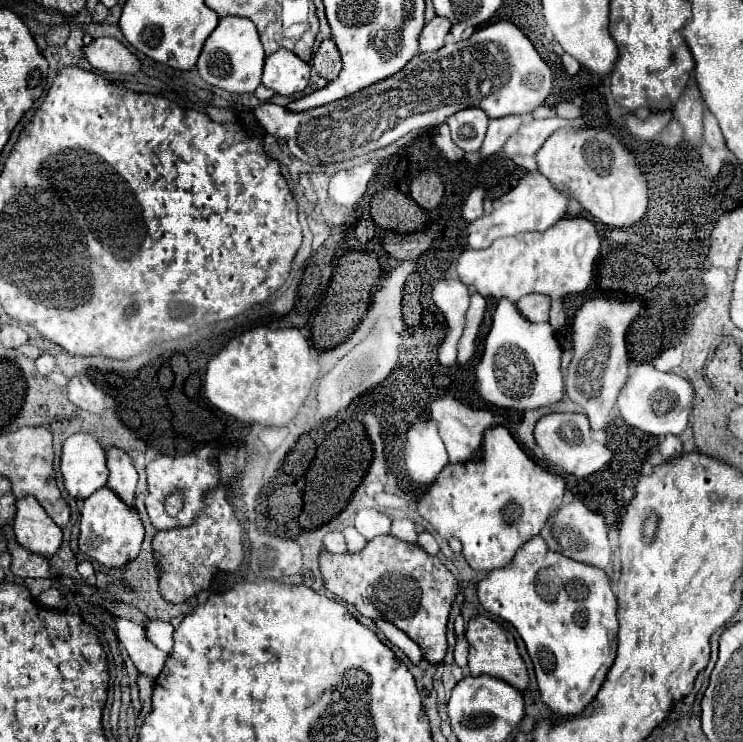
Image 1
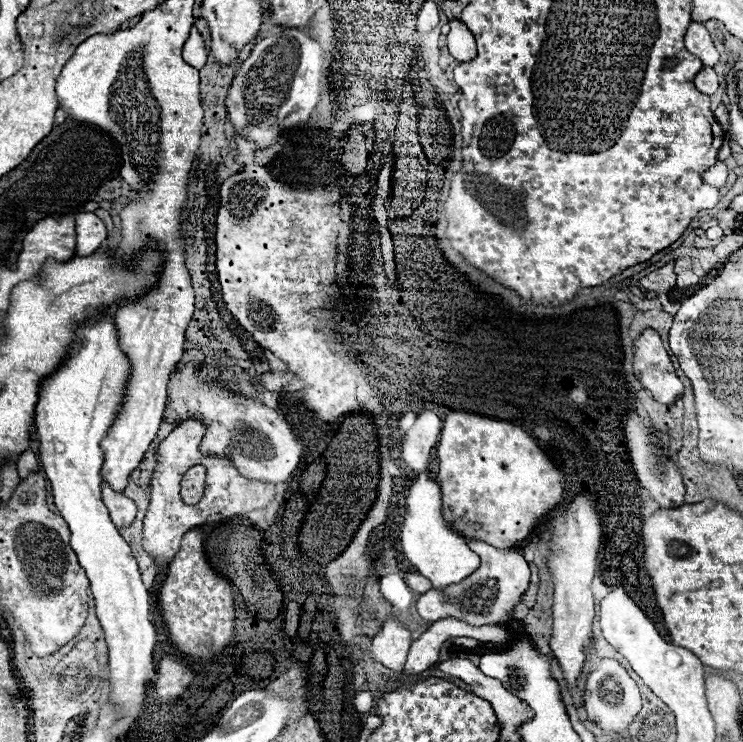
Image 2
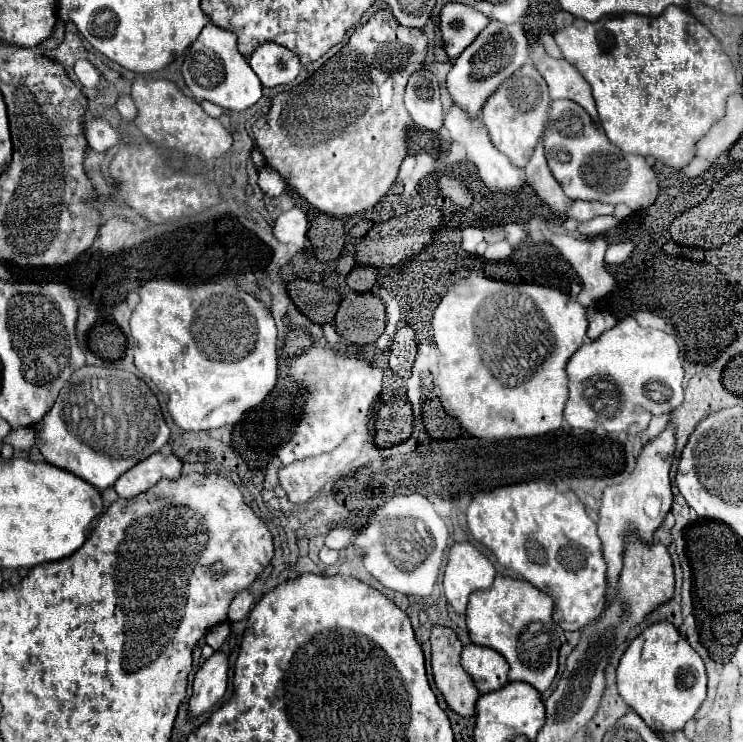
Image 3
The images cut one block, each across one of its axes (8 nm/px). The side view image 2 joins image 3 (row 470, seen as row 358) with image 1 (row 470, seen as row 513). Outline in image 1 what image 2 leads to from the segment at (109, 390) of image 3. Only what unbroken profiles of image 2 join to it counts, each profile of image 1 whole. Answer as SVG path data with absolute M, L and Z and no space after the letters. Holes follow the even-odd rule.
M74 434L62 446L60 472L64 488L72 498L88 498L98 488L106 486L108 468L104 448L92 434Z

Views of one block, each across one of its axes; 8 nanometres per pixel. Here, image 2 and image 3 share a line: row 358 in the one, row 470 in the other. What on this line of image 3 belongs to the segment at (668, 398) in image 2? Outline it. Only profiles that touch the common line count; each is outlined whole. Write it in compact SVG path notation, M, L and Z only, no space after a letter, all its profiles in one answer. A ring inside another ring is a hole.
M668 424L654 440L650 440L640 456L636 458L636 470L620 484L608 486L602 496L600 520L598 520L598 536L602 540L604 558L608 562L608 584L614 590L618 582L618 574L622 570L622 550L624 550L624 532L634 526L636 534L644 542L652 542L654 530L662 524L664 516L672 506L672 488L670 488L670 468L672 454L676 452L676 426Z

